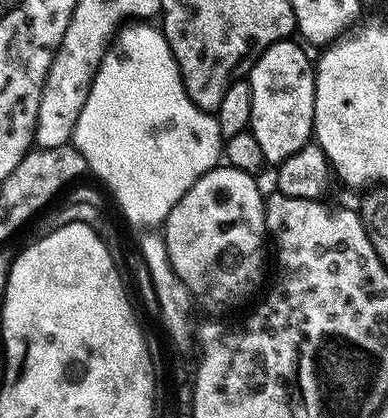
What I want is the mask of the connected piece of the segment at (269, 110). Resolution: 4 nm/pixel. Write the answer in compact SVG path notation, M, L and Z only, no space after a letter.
M297 39L281 40L264 54L252 66L250 89L252 90L252 118L248 131L254 135L267 165L283 164L304 145L311 143L314 134L314 85L315 61L305 52Z

